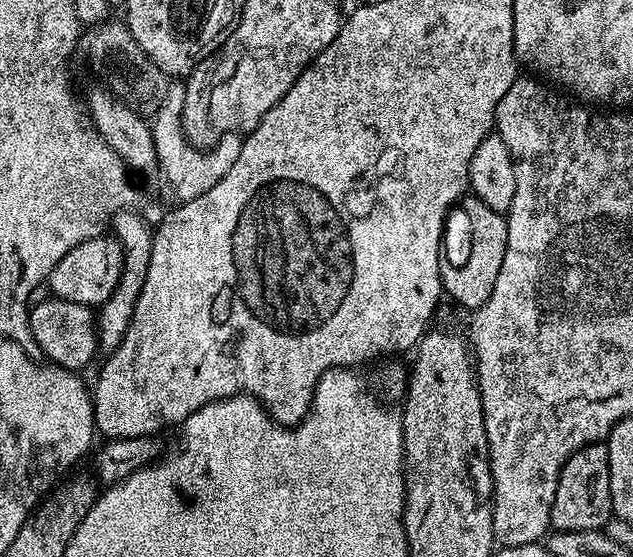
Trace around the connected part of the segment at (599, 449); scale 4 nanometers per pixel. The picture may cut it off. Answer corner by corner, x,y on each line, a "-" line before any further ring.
604,442
592,443
579,449
563,465
559,473
559,485
555,489
555,501
551,505
550,528
553,531
575,529
602,530
614,518
611,501
611,473
609,449

